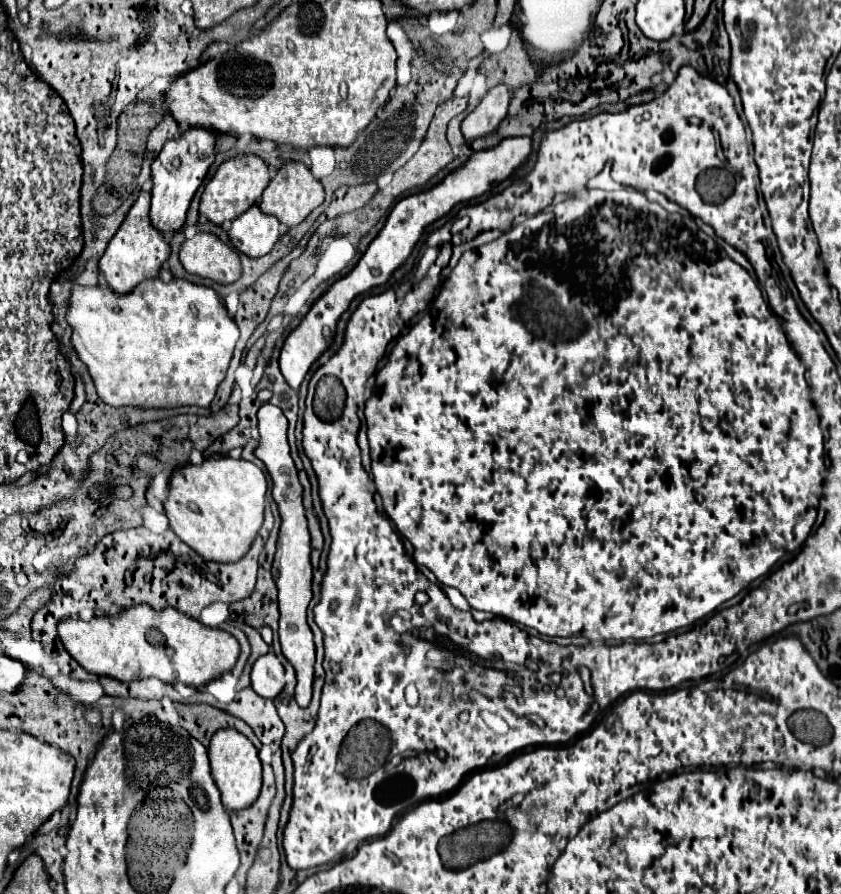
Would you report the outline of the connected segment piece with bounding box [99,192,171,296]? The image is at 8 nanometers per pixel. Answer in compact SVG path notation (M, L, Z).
M141 192L139 194L139 198L131 206L125 222L121 224L119 232L111 238L105 254L99 260L99 272L105 276L107 286L111 290L115 290L117 294L121 294L121 296L133 292L133 288L141 280L157 278L163 262L171 254L169 244L163 240L163 234L157 232L151 226L151 220L149 220L149 200L151 200L151 194L149 192Z

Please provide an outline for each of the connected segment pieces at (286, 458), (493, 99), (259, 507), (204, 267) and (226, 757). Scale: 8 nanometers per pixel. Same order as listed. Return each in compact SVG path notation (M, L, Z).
M263 404L259 408L259 446L255 450L255 456L263 460L267 466L271 480L273 480L273 500L279 506L281 512L281 530L277 540L277 552L273 562L273 578L279 588L279 642L283 656L293 664L297 672L297 688L295 688L295 700L301 708L305 708L311 702L313 694L313 664L315 664L315 646L313 646L313 634L307 624L307 606L313 598L313 566L311 566L311 536L307 530L307 518L303 508L303 486L297 476L295 462L291 458L291 448L287 442L287 418L283 416L281 408L273 404Z
M505 84L491 88L487 96L479 102L479 106L461 122L463 138L471 142L491 134L507 116L509 102L511 102L511 94Z
M207 458L201 466L187 464L181 474L173 474L165 514L171 530L203 560L237 562L249 552L263 524L265 494L267 478L253 462Z
M199 232L195 238L185 240L179 260L189 274L209 278L217 284L233 284L241 276L239 254L213 234Z
M225 728L211 738L209 760L211 760L211 774L221 792L223 806L229 812L249 808L261 792L261 760L257 756L257 748L239 732Z

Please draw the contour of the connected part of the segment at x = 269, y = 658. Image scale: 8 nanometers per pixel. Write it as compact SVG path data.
M267 652L261 656L251 670L251 688L263 696L263 698L277 698L281 692L285 692L285 668L279 662L279 658L273 652Z

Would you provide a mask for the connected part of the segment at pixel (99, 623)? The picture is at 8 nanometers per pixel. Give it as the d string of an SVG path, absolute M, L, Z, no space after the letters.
M139 604L117 616L93 618L89 622L61 620L57 630L65 650L87 672L121 682L155 676L167 684L179 680L185 686L201 688L221 674L231 672L241 650L239 642L225 630L207 628L175 608L155 612L147 604Z

